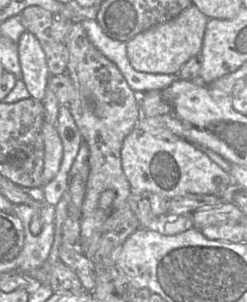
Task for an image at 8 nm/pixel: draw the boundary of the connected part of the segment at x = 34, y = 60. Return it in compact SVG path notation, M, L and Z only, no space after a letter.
M24 32L17 41L19 61L31 98L43 101L49 82L48 53L30 33Z

